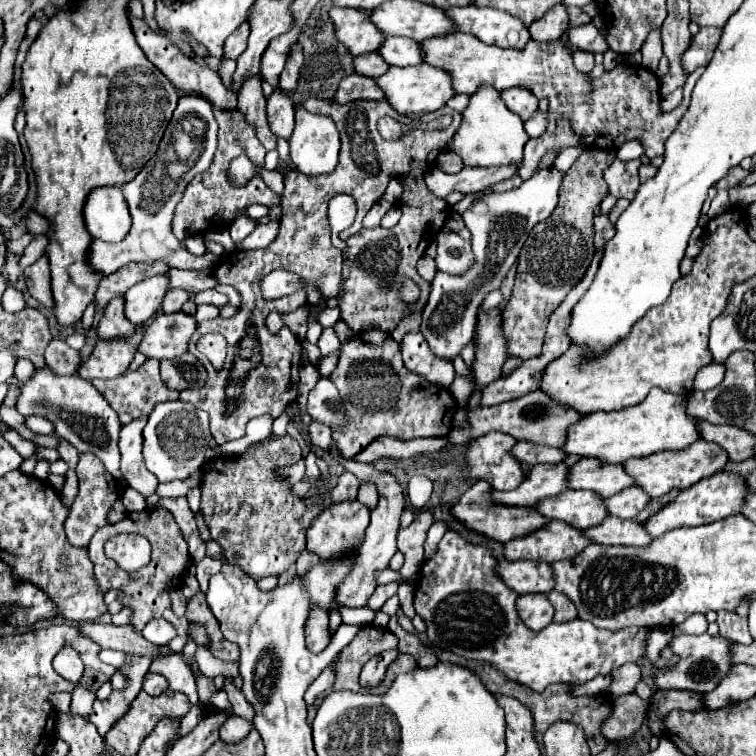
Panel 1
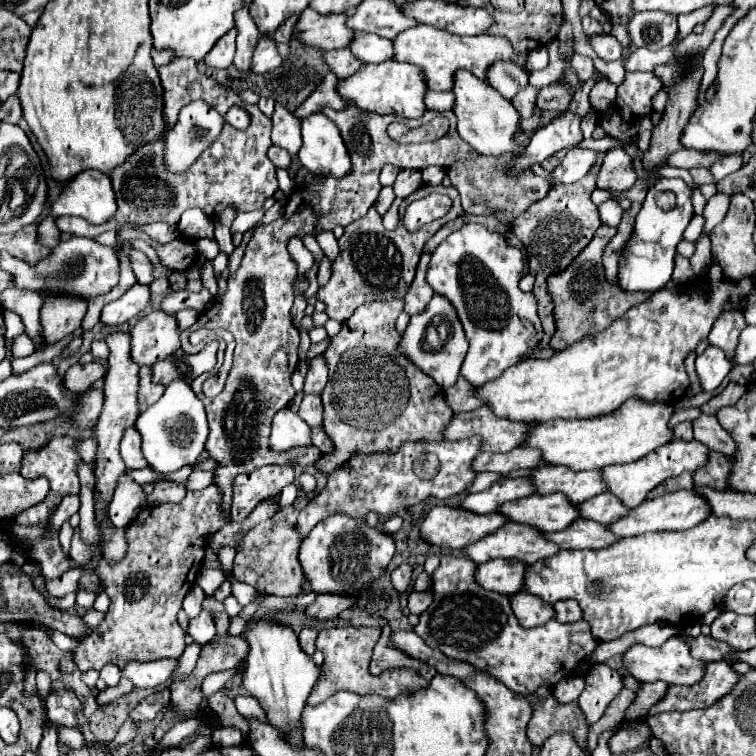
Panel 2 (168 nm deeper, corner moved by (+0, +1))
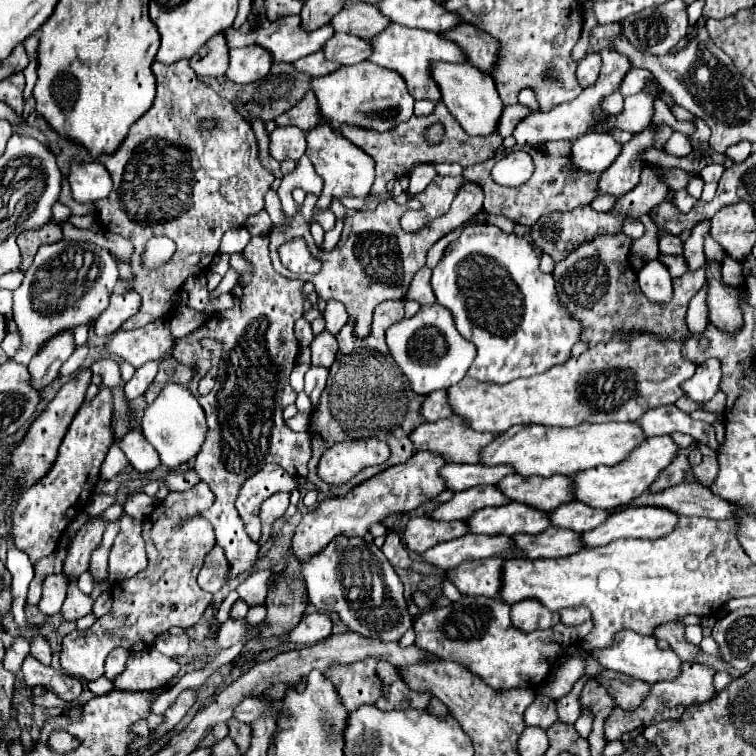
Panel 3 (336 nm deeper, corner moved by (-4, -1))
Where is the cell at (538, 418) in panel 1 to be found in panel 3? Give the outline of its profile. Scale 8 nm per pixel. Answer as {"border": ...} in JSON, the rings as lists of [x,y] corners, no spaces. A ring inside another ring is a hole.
{"border":[[[460,416],[438,422],[424,422],[412,432],[416,450],[438,452],[446,462],[480,464],[482,450],[496,438],[494,432],[474,432]]]}

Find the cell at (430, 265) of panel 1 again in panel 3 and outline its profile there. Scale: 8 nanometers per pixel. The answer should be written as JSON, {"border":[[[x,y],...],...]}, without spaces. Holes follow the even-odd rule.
{"border":[[[428,266],[420,268],[410,282],[410,290],[406,294],[406,300],[414,300],[418,304],[434,304],[436,298],[430,288],[430,276],[432,276],[432,270]]]}

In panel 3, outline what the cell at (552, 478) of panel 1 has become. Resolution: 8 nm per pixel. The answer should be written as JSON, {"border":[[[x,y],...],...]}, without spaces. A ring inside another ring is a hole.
{"border":[[[474,486],[464,492],[456,492],[450,502],[440,504],[436,510],[428,512],[426,516],[434,520],[466,520],[474,512],[486,508],[486,506],[500,506],[504,502],[510,502],[504,492],[500,492],[498,486]]]}

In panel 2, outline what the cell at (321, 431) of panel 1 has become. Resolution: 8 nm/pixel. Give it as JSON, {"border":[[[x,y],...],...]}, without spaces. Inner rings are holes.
{"border":[[[304,394],[298,416],[308,426],[322,426],[322,402],[320,402],[320,396],[318,394]]]}

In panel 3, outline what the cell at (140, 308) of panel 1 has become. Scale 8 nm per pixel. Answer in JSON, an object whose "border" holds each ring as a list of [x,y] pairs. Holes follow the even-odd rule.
{"border":[[[134,290],[112,294],[110,306],[98,316],[94,324],[96,336],[110,336],[112,332],[116,332],[120,324],[124,324],[130,316],[134,316],[140,310],[140,306],[142,306],[142,298]]]}

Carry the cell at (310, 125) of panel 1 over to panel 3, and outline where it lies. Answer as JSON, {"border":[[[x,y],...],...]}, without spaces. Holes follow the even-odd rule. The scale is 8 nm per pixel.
{"border":[[[318,124],[306,134],[306,156],[314,164],[316,172],[324,180],[324,190],[322,196],[318,198],[313,212],[323,211],[329,207],[332,198],[344,198],[344,196],[354,196],[354,198],[366,198],[370,192],[370,186],[374,182],[374,160],[364,154],[360,148],[356,148],[350,140],[346,140],[340,132],[336,132],[330,124]]]}

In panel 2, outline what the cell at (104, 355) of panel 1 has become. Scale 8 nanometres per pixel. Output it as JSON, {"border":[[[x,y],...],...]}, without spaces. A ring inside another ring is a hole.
{"border":[[[90,362],[90,364],[74,364],[64,376],[64,386],[72,394],[82,394],[90,388],[92,382],[104,376],[104,366],[100,362]]]}

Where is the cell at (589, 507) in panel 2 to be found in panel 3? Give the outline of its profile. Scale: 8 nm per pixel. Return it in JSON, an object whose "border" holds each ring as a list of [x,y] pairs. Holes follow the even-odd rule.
{"border":[[[582,502],[564,504],[562,508],[556,508],[550,514],[552,514],[552,526],[572,528],[576,532],[588,532],[588,530],[600,526],[610,516],[608,510],[592,508]]]}

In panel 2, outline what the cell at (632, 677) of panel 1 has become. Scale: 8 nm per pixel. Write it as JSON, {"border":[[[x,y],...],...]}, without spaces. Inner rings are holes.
{"border":[[[596,664],[586,676],[586,688],[578,698],[578,706],[586,716],[588,724],[594,724],[602,718],[606,706],[622,690],[622,678],[606,664]]]}

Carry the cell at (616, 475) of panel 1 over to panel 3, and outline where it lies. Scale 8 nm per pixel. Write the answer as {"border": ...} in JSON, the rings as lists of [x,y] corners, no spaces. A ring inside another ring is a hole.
{"border":[[[510,474],[504,480],[498,482],[500,490],[514,502],[530,504],[540,510],[552,512],[554,508],[574,502],[574,488],[572,488],[572,478],[570,476],[520,476],[520,474]]]}

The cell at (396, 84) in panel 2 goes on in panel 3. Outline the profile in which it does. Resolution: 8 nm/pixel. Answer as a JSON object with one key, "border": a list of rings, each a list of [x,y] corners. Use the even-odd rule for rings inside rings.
{"border":[[[370,60],[354,66],[342,66],[332,74],[318,76],[312,80],[310,88],[318,96],[324,120],[328,120],[336,130],[340,124],[356,124],[362,128],[386,132],[414,114],[414,98],[408,92],[404,78],[398,72],[372,64]]]}

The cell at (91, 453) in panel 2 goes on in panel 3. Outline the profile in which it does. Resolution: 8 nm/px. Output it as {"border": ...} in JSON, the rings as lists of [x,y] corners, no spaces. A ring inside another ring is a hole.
{"border":[[[130,430],[120,440],[114,440],[120,446],[120,450],[126,454],[134,470],[138,472],[152,472],[156,466],[160,466],[160,458],[156,456],[156,450],[144,440],[140,430]]]}

